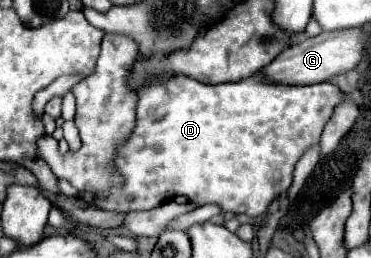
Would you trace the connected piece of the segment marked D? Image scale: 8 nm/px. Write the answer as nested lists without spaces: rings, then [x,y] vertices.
[[[259,72],[244,78],[240,82],[232,82],[232,84],[216,84],[216,86],[208,86],[202,82],[196,82],[188,76],[172,76],[168,80],[152,80],[148,84],[144,84],[138,92],[138,120],[136,120],[136,128],[132,132],[132,136],[124,142],[124,146],[120,148],[120,156],[116,158],[116,166],[120,170],[120,174],[126,178],[126,186],[124,188],[116,188],[108,198],[98,198],[98,204],[104,210],[116,210],[116,212],[130,212],[130,210],[150,210],[156,208],[160,204],[164,204],[166,200],[172,200],[178,194],[188,196],[190,200],[196,200],[198,204],[218,204],[222,206],[226,212],[232,214],[246,214],[250,218],[262,216],[268,212],[268,206],[272,204],[272,200],[276,200],[282,192],[286,192],[292,184],[292,172],[296,162],[300,160],[300,156],[312,146],[320,142],[320,134],[324,124],[330,120],[334,108],[346,98],[346,94],[332,82],[322,82],[322,84],[310,84],[310,86],[286,86],[286,84],[276,84],[276,82],[268,82]]]

